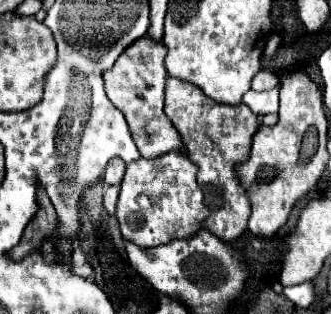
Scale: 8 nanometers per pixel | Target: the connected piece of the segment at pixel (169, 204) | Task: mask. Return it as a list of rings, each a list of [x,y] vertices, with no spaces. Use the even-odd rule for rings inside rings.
[[[173,151],[159,159],[137,159],[127,165],[117,201],[117,221],[127,241],[139,247],[157,247],[173,239],[191,237],[207,217],[203,189],[197,183],[197,167],[185,155]]]

